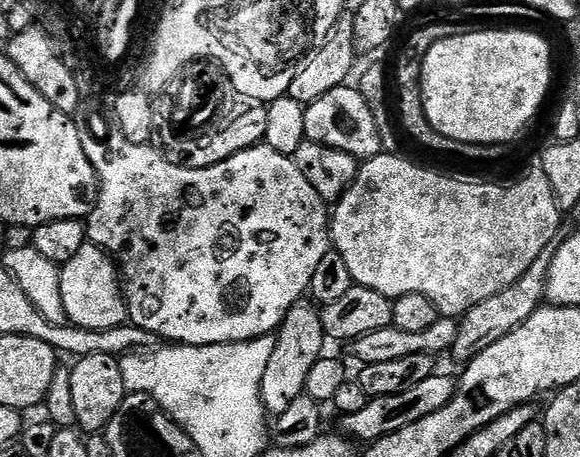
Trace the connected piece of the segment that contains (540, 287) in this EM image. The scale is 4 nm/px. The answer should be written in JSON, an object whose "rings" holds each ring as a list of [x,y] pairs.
{"rings":[[[558,242],[545,245],[541,257],[537,257],[537,261],[533,261],[533,265],[529,265],[529,269],[525,269],[525,273],[517,277],[517,281],[513,281],[509,289],[501,289],[501,293],[493,293],[493,297],[481,301],[481,305],[473,305],[473,309],[463,314],[459,319],[457,341],[453,341],[449,352],[450,358],[455,358],[459,365],[470,363],[473,357],[477,357],[477,353],[485,353],[485,349],[489,349],[489,345],[493,345],[496,341],[501,341],[501,337],[509,337],[513,329],[529,321],[535,310],[544,306],[549,269],[553,265],[553,257],[557,257],[558,248]]]}

